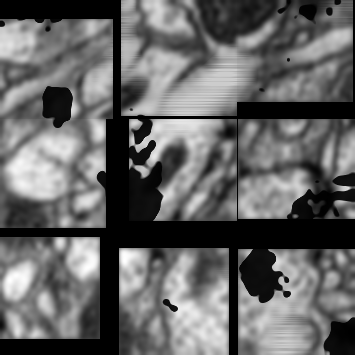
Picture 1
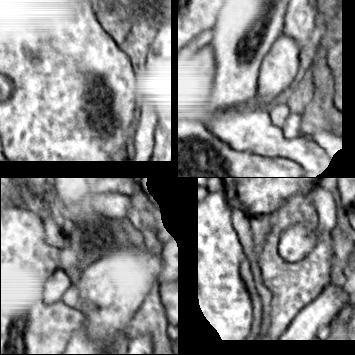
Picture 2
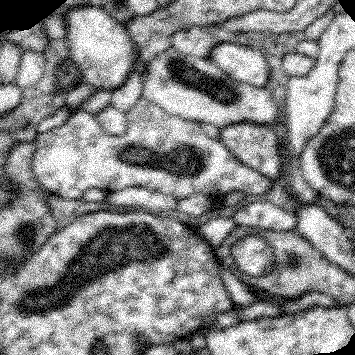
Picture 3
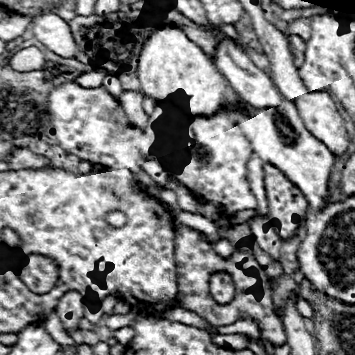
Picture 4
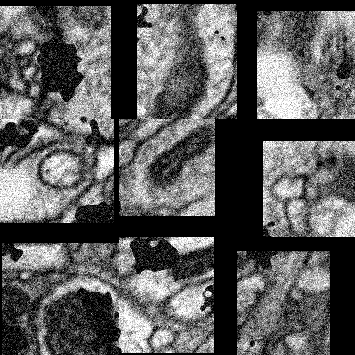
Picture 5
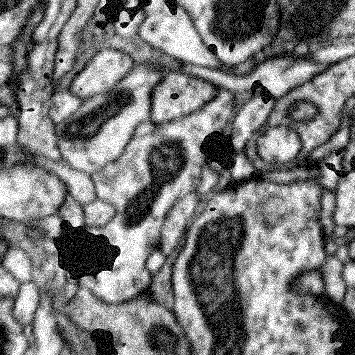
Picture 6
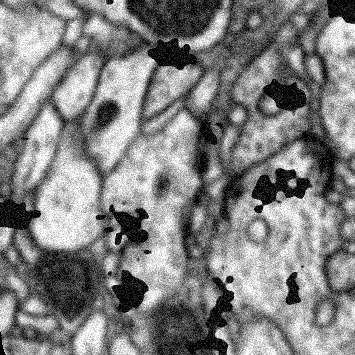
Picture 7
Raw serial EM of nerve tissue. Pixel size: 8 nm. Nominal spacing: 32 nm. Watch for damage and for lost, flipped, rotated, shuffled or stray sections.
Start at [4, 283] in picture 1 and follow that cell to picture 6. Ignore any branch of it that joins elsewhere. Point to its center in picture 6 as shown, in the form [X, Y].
[27, 303]

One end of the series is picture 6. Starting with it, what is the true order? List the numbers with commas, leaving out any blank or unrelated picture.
6, 3, 5, 2, 1, 4, 7

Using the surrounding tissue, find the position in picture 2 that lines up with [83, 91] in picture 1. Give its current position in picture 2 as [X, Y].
[291, 49]

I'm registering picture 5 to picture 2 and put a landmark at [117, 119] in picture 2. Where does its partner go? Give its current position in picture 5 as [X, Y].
[185, 113]

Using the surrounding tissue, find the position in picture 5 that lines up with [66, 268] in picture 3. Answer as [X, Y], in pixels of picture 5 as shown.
[200, 38]

